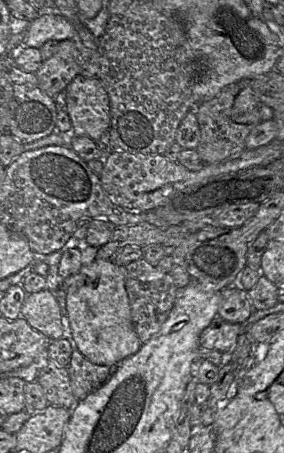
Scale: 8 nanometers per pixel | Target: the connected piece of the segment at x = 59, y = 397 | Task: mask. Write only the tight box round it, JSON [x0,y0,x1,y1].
[36,359,77,409]

